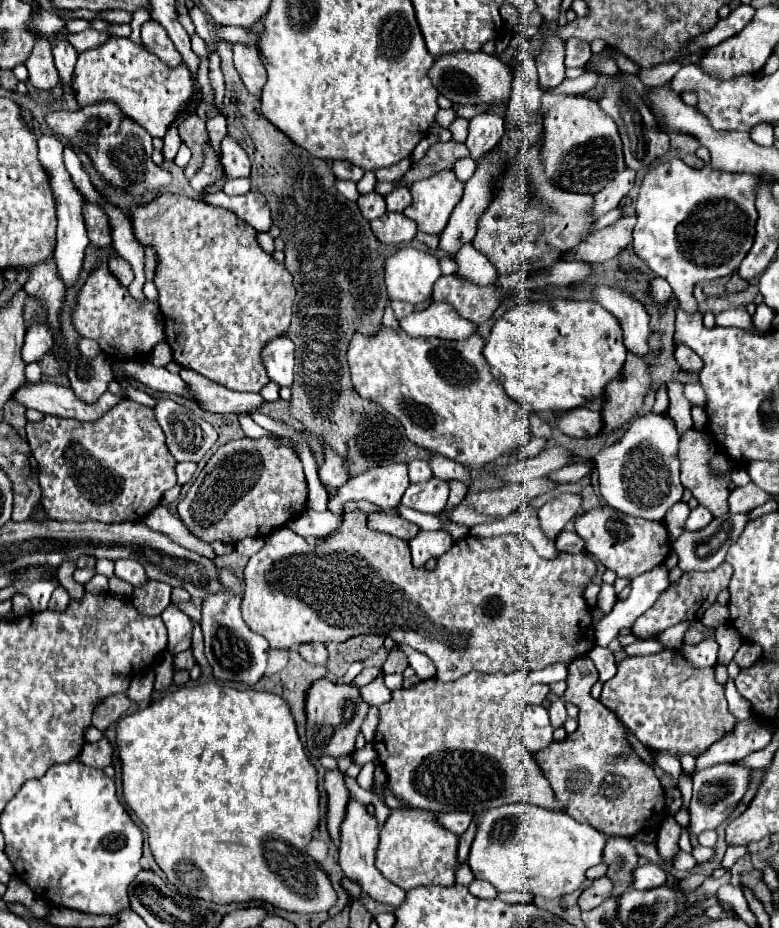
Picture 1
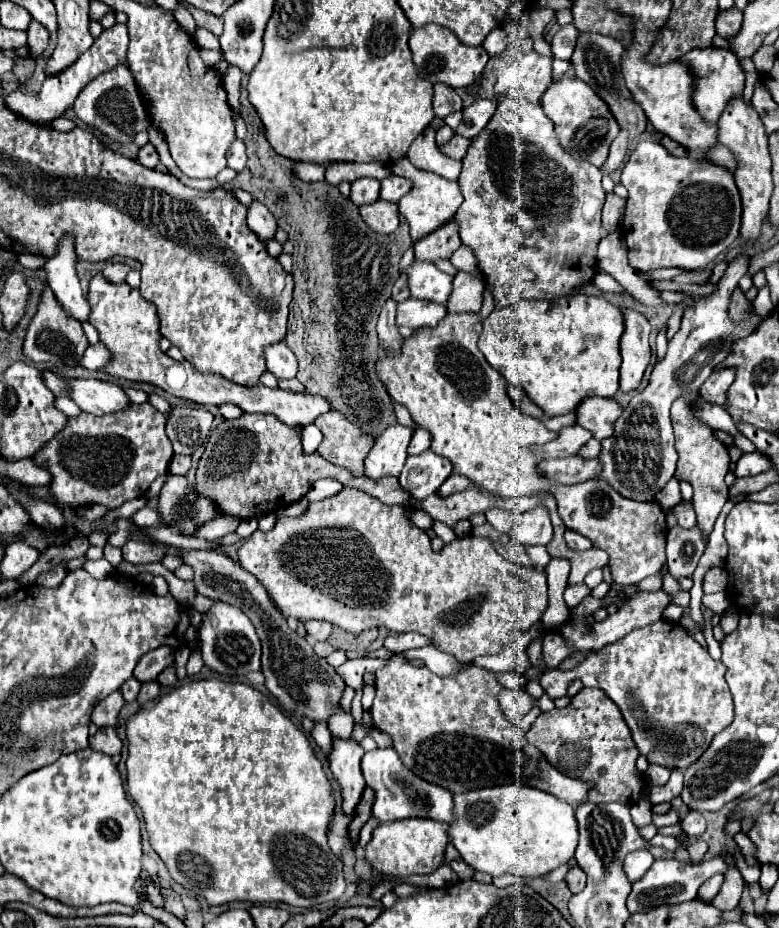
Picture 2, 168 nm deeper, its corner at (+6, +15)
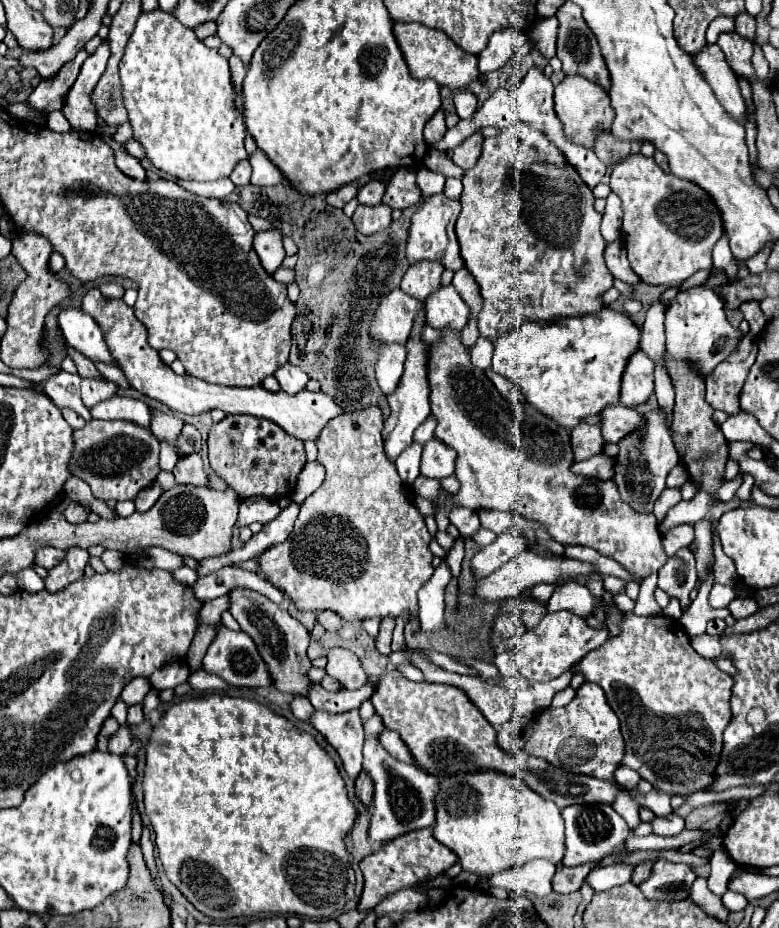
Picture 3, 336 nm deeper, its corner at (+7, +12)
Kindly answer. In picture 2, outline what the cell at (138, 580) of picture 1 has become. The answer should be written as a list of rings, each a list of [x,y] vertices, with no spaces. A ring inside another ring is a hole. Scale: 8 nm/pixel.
[[[129,540],[123,546],[123,558],[131,564],[149,564],[149,562],[161,562],[165,556],[163,550],[157,546],[151,546],[149,542],[141,540]]]

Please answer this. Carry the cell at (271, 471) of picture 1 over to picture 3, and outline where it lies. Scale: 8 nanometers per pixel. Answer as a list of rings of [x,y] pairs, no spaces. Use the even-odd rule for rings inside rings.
[[[226,415],[220,423],[214,423],[208,433],[208,451],[212,471],[226,481],[230,489],[244,501],[250,497],[264,497],[278,501],[290,497],[296,489],[298,475],[306,465],[304,443],[268,419],[256,419],[250,415]]]

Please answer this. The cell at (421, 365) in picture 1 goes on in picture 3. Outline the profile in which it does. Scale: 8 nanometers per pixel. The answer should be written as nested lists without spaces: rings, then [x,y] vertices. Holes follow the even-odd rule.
[[[440,331],[440,341],[428,345],[428,387],[430,387],[430,409],[432,417],[436,419],[436,439],[448,443],[458,457],[456,457],[456,479],[460,481],[460,491],[442,497],[439,492],[439,482],[435,479],[419,476],[413,483],[417,495],[429,498],[437,505],[434,519],[438,529],[448,528],[448,513],[456,507],[470,507],[478,509],[498,509],[498,511],[512,511],[524,519],[540,521],[550,535],[562,545],[588,545],[600,551],[602,555],[618,561],[632,577],[646,579],[668,561],[662,547],[662,535],[656,525],[654,513],[638,513],[630,505],[626,505],[618,489],[612,481],[596,481],[586,479],[570,473],[572,449],[570,449],[570,431],[560,427],[552,419],[544,417],[542,413],[526,413],[524,405],[512,403],[502,399],[496,391],[492,381],[486,373],[478,367],[472,369],[470,349],[460,343],[460,335],[456,331]]]

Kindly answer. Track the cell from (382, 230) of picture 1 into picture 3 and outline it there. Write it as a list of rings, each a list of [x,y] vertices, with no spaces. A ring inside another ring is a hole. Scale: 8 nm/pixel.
[[[358,205],[358,209],[352,215],[352,221],[362,235],[374,235],[376,231],[390,227],[392,209],[388,205]]]

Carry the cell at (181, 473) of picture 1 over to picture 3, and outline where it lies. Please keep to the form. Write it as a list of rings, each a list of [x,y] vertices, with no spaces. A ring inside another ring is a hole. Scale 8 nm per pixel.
[[[188,455],[178,459],[174,467],[174,477],[176,483],[186,483],[186,485],[206,485],[206,473],[202,469],[202,459],[200,455]]]

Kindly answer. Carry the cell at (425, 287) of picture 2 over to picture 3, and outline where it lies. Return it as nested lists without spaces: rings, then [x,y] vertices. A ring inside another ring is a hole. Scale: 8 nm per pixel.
[[[442,285],[426,299],[426,323],[434,329],[452,327],[460,331],[468,321],[468,307],[452,285]]]

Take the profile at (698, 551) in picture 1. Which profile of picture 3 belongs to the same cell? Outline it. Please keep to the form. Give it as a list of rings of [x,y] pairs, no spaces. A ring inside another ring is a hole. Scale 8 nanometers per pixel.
[[[684,547],[658,571],[658,587],[672,597],[678,597],[682,607],[690,605],[690,591],[696,587],[694,553]]]

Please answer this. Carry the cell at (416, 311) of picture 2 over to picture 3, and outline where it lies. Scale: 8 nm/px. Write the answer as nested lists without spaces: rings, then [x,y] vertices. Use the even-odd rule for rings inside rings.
[[[402,289],[390,291],[382,299],[374,315],[374,321],[370,325],[370,335],[374,345],[376,343],[406,343],[414,325],[414,317],[422,309],[424,309],[424,303],[410,297]]]

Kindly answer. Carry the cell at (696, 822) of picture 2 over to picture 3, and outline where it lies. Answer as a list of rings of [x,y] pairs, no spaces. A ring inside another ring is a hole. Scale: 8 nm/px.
[[[670,813],[668,817],[656,817],[652,821],[652,827],[654,827],[656,835],[678,835],[686,829],[686,823],[680,815]]]

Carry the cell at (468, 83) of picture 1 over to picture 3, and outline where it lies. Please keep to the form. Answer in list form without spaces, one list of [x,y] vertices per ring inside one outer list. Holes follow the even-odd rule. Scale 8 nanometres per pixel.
[[[394,23],[394,35],[398,39],[398,45],[402,49],[402,55],[408,63],[410,73],[416,79],[434,79],[440,87],[450,87],[450,89],[464,89],[468,87],[478,75],[478,57],[466,51],[460,51],[456,43],[448,39],[442,31],[424,27],[420,23]]]

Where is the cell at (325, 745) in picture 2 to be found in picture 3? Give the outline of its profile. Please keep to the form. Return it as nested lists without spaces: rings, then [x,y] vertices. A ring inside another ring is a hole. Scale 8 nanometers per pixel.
[[[294,697],[294,701],[290,703],[290,707],[292,707],[292,713],[294,713],[296,719],[300,719],[304,723],[310,723],[310,717],[312,717],[314,707],[310,705],[308,697]]]

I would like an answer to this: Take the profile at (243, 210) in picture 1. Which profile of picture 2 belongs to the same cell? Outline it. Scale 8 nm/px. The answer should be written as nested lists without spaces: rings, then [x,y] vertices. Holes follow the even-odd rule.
[[[253,202],[253,206],[249,208],[249,214],[247,214],[247,224],[249,228],[259,236],[261,242],[267,242],[275,236],[277,232],[277,222],[273,218],[273,214],[261,204],[261,202]]]

